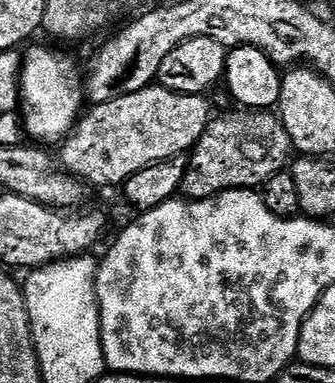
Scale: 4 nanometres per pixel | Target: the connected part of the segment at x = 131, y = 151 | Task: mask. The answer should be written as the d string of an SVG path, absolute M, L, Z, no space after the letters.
M152 84L132 94L123 94L120 98L92 105L90 107L92 110L88 109L80 117L75 129L58 147L58 150L60 149L58 165L73 177L86 183L88 187L122 187L123 183L129 180L129 176L158 162L178 158L194 151L195 145L211 125L213 111L207 100L202 94L178 94L158 84Z

